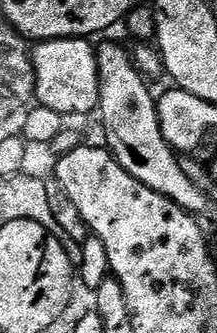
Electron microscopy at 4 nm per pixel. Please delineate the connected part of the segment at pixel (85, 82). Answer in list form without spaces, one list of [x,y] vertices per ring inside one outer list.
[[[62,37],[56,41],[41,41],[31,49],[35,68],[35,101],[62,115],[94,114],[99,108],[96,46],[82,37]]]

